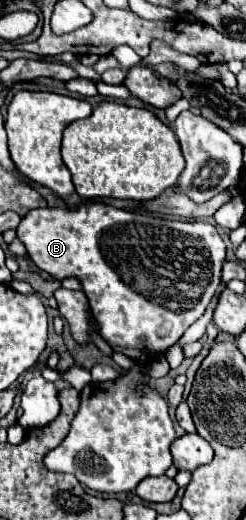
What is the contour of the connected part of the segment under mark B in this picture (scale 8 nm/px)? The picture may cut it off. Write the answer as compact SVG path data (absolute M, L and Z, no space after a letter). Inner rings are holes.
M76 206L76 207L46 207L30 210L22 222L16 228L18 238L24 242L30 258L34 260L34 264L46 272L50 272L52 276L76 276L78 280L82 280L82 290L88 296L90 308L94 312L94 320L100 324L100 334L108 344L128 344L128 348L132 350L150 350L150 352L164 352L166 348L170 348L172 344L176 344L182 334L188 330L188 326L192 326L206 310L206 306L210 304L212 296L216 294L218 286L220 286L220 270L222 270L222 262L226 258L226 248L224 242L220 238L220 234L216 232L214 224L210 222L178 222L178 220L162 220L162 218L154 218L154 216L146 216L146 214L136 214L136 212L128 212L128 210L118 210L112 206ZM138 292L152 292L152 302L146 300L144 296L140 296Z

